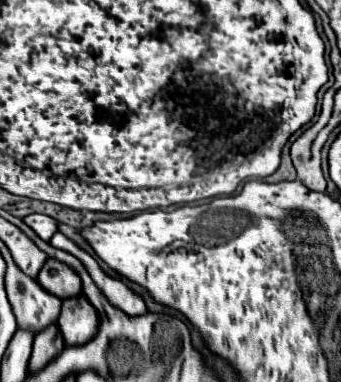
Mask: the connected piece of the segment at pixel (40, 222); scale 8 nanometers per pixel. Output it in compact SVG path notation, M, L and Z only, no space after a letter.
M33 213L33 215L27 215L23 219L43 241L49 241L51 235L57 233L57 219L49 217L49 215L43 215L43 213Z

